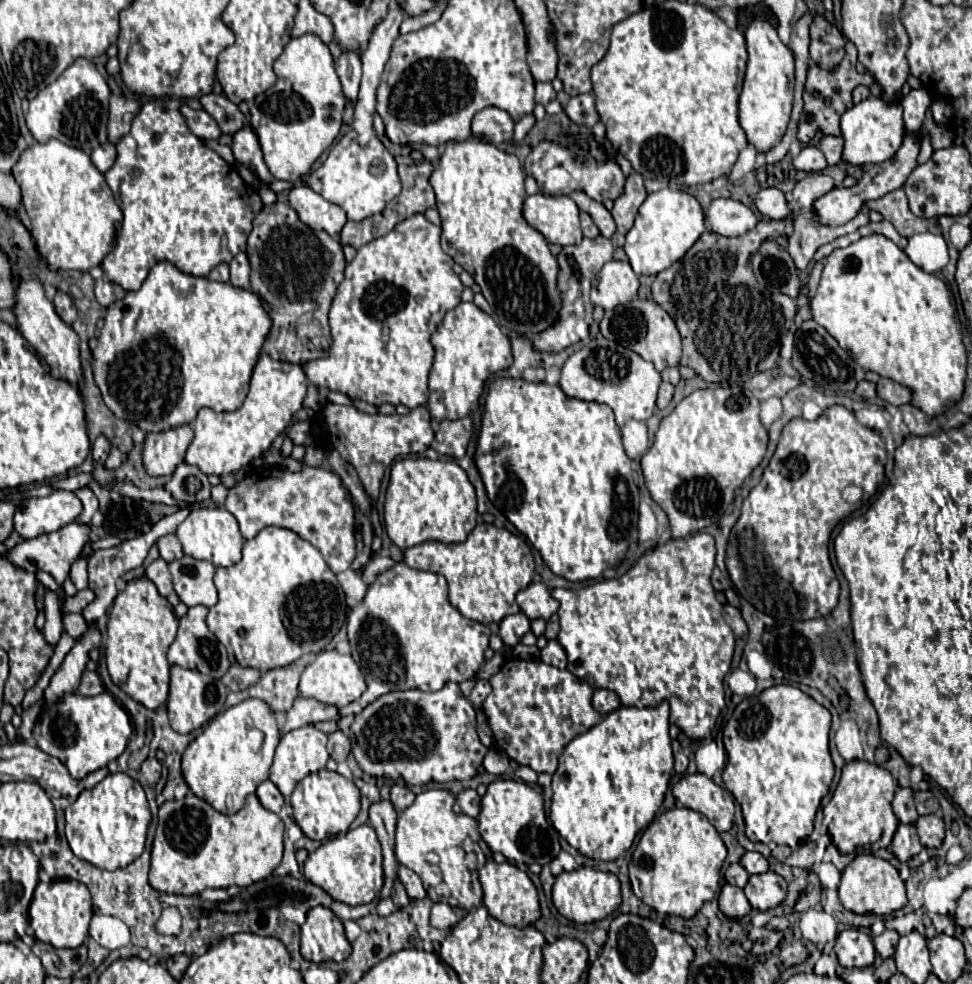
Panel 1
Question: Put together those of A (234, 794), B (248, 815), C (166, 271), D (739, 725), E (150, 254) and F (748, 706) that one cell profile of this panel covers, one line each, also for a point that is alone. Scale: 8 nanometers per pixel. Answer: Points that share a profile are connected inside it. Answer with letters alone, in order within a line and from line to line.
A
B
C
D F
E

